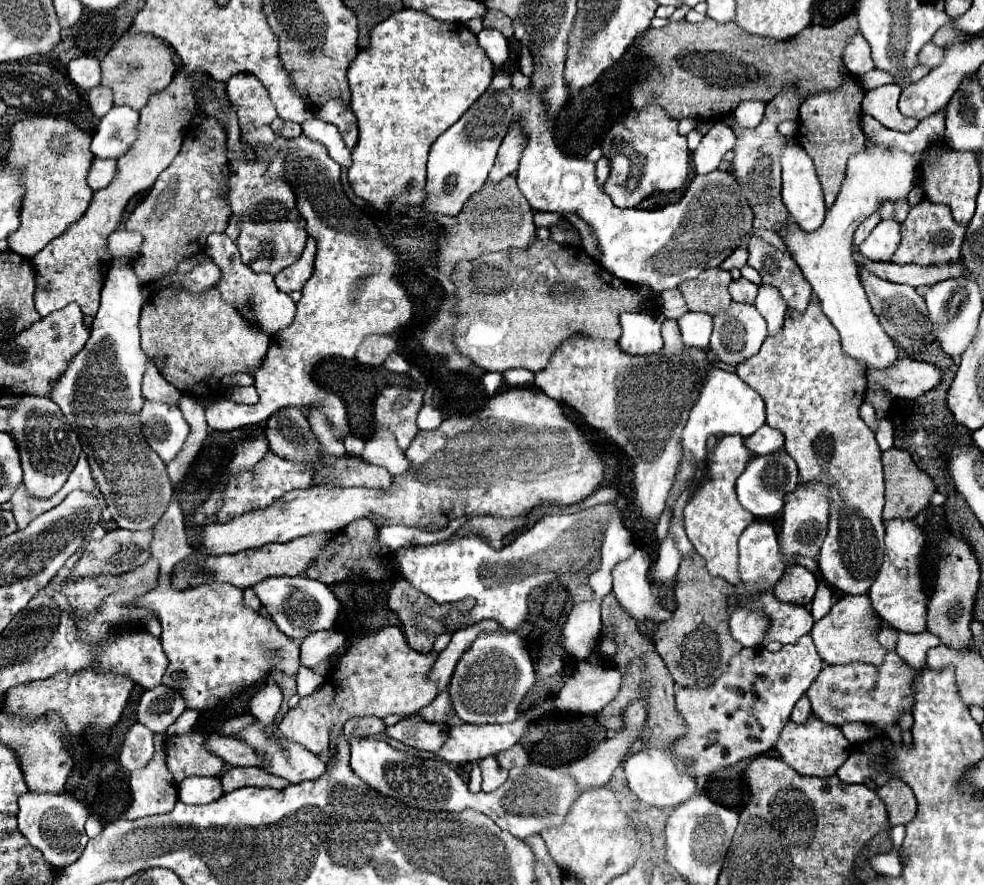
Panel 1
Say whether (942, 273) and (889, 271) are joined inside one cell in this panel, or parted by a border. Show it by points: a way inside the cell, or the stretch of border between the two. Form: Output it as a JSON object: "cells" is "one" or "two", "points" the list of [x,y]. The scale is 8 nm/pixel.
{"cells":"one","points":[[915,272]]}

